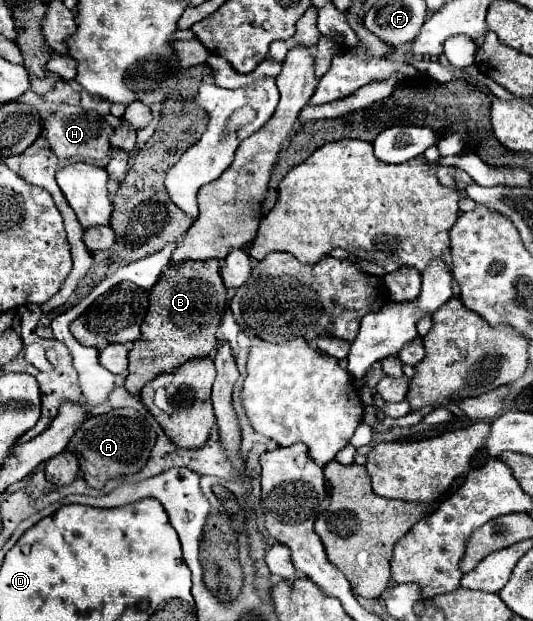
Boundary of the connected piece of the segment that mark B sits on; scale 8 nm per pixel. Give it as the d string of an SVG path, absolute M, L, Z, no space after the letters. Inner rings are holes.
M218 259L184 261L180 265L170 265L160 275L148 295L150 307L140 325L142 335L128 353L130 367L124 383L128 393L140 395L140 389L160 373L174 373L186 361L208 357L210 351L218 347L216 329L228 303L218 269Z

